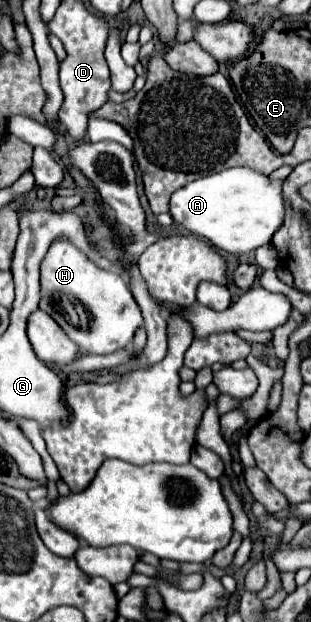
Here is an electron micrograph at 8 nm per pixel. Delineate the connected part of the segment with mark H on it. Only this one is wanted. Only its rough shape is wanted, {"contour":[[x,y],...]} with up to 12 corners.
{"contour":[[71,242],[41,260],[39,308],[81,350],[129,346],[143,316]]}

